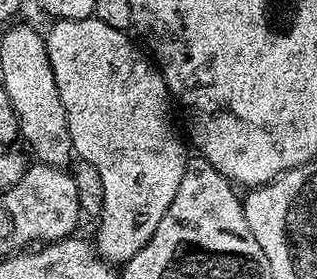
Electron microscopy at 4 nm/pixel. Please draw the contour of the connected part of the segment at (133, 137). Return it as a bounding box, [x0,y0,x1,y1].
[45,16,187,263]

